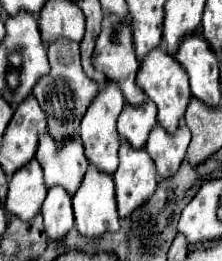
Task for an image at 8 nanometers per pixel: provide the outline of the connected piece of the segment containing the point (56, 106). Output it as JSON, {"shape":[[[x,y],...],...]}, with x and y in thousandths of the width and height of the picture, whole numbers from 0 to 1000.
{"shape":[[[270,149],[216,180],[225,280],[171,310],[153,333],[153,372],[207,433],[216,510],[252,533],[252,556],[279,563],[306,533],[333,533],[360,502],[360,456],[378,448],[405,395],[450,356],[450,326],[396,303],[360,249],[360,172],[306,149]]]}

